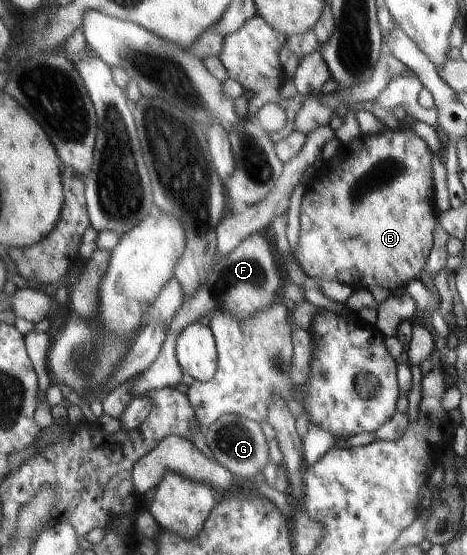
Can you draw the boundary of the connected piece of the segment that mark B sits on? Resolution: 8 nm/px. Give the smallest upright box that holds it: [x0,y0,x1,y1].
[294,124,437,293]

